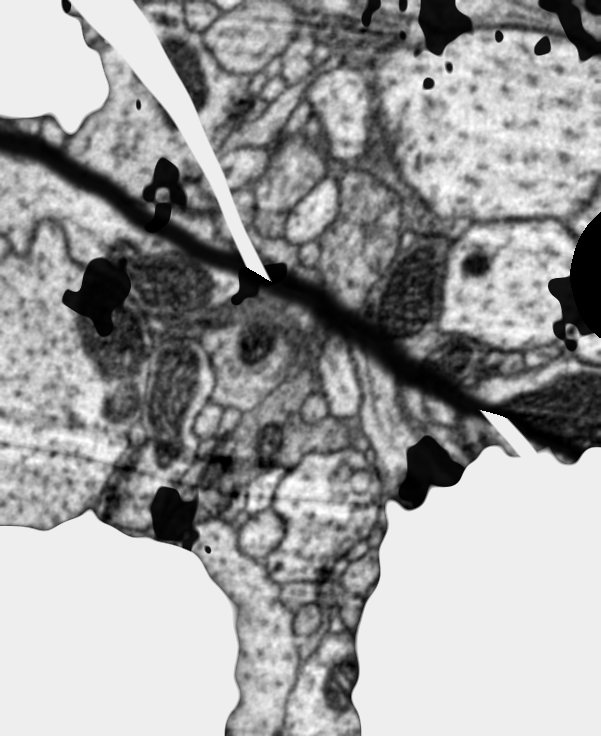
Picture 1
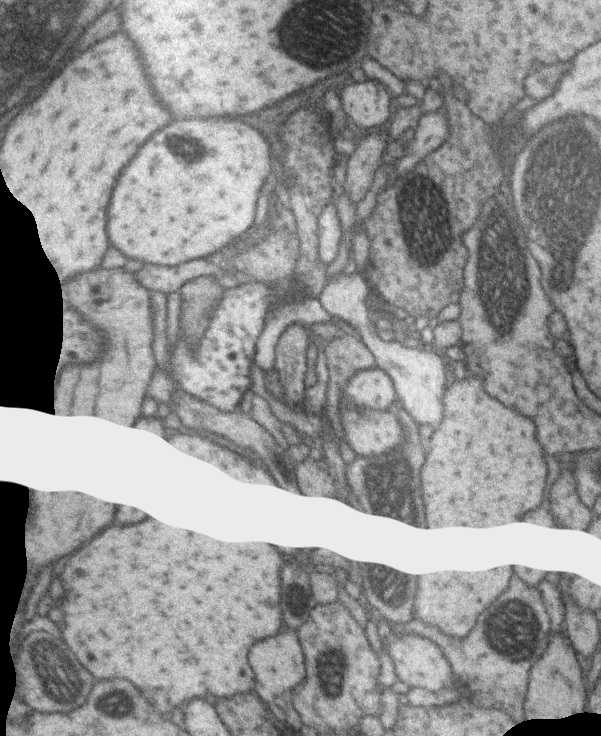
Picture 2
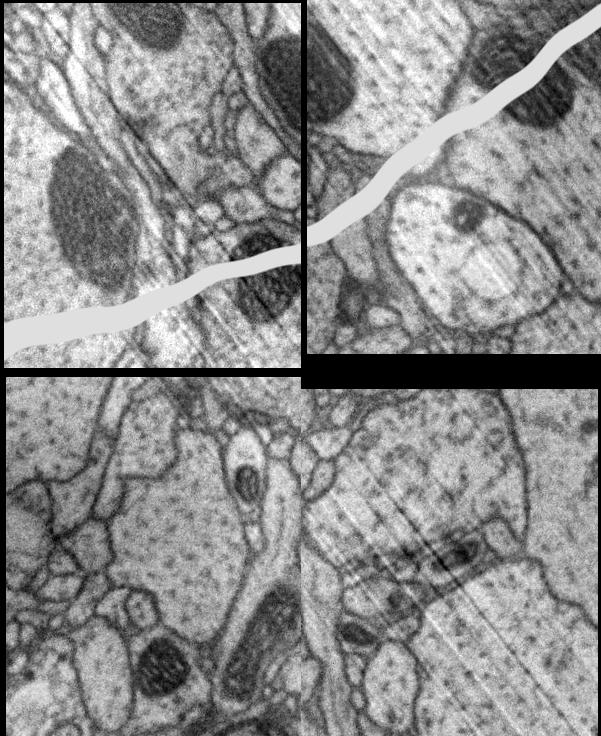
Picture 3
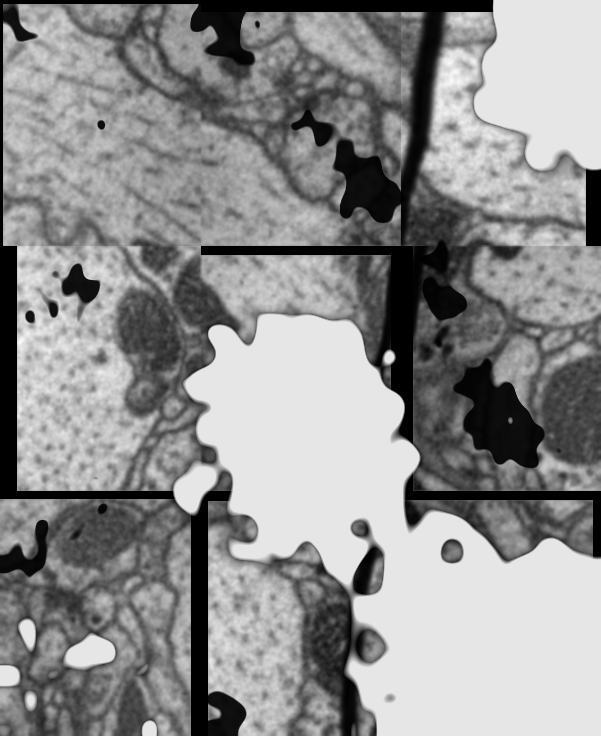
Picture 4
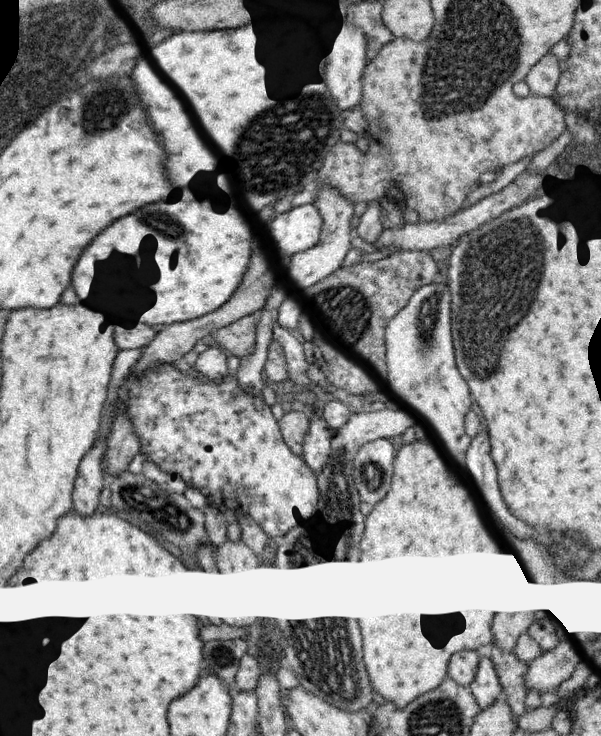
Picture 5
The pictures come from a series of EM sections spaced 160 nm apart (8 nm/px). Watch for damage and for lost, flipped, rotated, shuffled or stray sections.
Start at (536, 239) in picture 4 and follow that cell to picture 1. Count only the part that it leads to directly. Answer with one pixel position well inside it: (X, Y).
(521, 286)

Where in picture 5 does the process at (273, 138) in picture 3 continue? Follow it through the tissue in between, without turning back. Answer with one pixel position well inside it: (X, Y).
(311, 267)

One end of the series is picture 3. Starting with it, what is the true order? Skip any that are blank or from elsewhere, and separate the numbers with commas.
3, 5, 2, 1, 4

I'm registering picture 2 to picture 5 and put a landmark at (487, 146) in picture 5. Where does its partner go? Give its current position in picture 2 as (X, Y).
(544, 29)

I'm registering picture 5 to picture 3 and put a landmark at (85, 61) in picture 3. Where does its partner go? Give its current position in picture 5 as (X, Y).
(530, 120)

